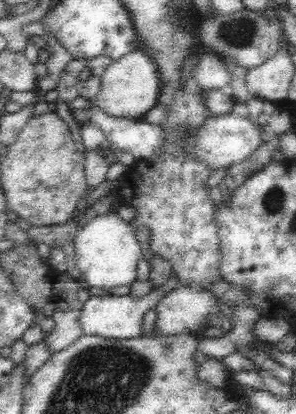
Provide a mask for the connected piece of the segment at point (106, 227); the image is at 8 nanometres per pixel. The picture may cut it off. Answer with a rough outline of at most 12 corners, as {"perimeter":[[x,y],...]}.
{"perimeter":[[117,212],[84,222],[72,243],[90,287],[136,282],[143,258]]}

